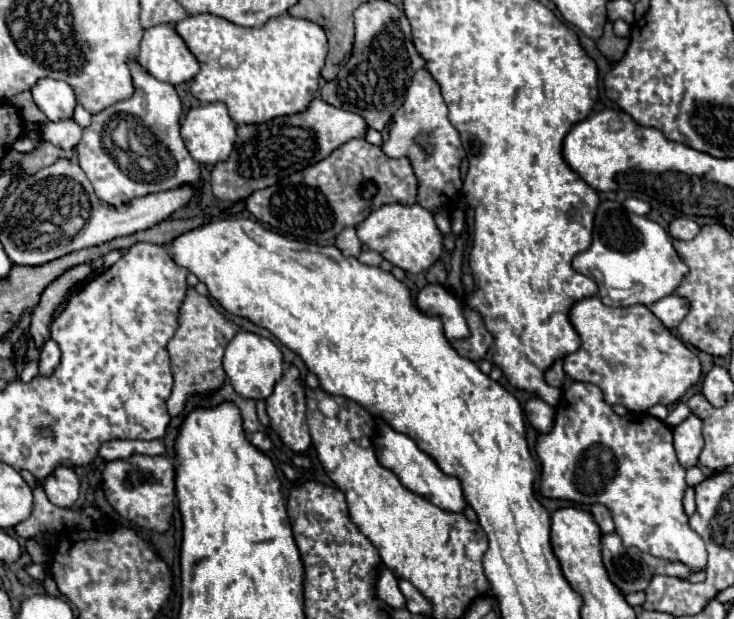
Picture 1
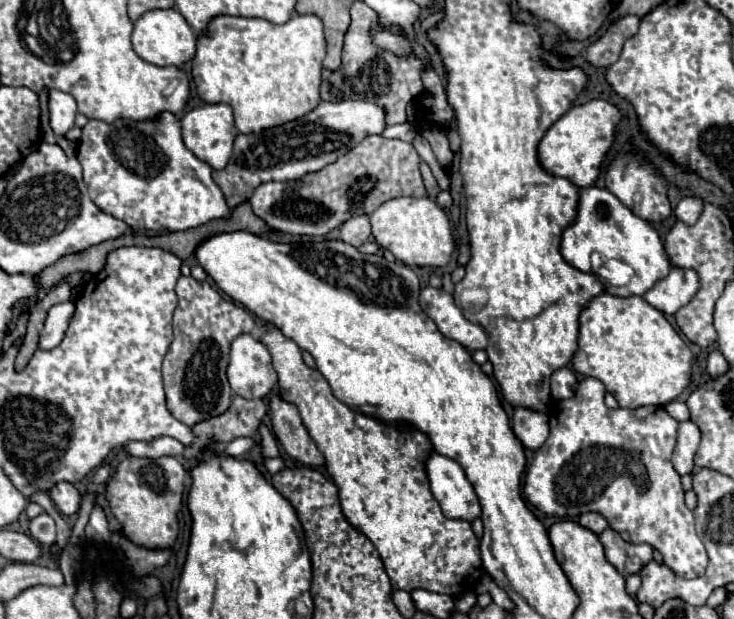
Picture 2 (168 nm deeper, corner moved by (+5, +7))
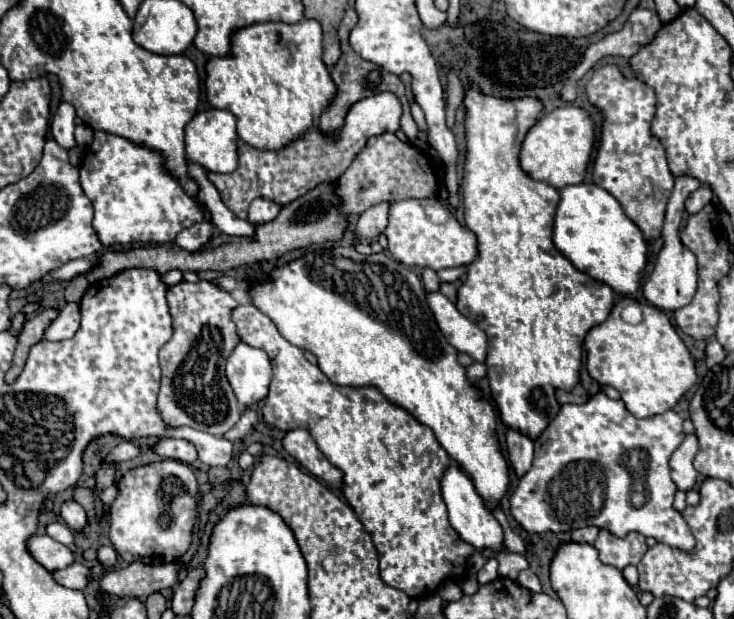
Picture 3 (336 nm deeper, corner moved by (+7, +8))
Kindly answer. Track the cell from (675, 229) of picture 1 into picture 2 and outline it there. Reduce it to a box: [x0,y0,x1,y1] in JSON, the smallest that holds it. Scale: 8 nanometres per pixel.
[675,197,703,225]

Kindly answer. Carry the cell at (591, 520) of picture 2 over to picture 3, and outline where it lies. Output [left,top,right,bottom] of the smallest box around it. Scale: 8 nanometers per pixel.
[571,526,599,544]

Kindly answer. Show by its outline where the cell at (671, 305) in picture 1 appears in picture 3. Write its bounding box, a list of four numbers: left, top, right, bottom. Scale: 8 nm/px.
[643,176,701,310]

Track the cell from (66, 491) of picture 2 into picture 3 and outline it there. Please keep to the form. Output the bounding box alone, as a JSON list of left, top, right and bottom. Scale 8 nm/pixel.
[61,498,87,530]

